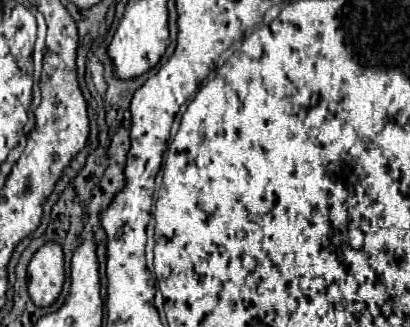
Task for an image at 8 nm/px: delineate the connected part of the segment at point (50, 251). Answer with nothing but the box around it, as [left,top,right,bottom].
[28,243,64,307]

